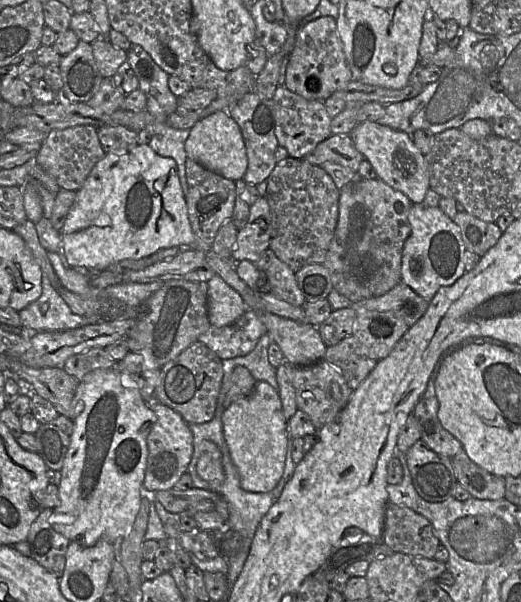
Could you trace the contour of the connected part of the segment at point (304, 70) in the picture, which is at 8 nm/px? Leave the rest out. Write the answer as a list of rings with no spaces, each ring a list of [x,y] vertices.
[[[322,16],[300,25],[294,48],[290,53],[285,87],[306,99],[325,101],[351,80],[353,76],[345,57],[337,20],[330,16]]]

